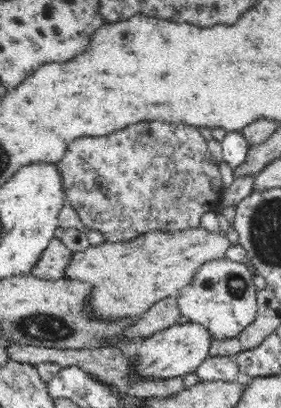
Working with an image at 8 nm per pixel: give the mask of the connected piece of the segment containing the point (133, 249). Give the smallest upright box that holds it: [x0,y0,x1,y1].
[64,227,230,321]

